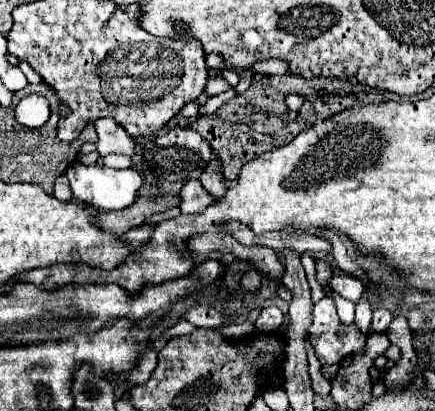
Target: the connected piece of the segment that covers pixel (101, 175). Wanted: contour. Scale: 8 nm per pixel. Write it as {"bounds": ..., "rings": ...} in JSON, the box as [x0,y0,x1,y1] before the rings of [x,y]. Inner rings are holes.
{"bounds":[66,162,144,210],"rings":[[[74,162],[68,170],[66,176],[70,180],[70,188],[72,188],[72,196],[80,202],[88,202],[92,204],[96,210],[122,210],[126,206],[130,206],[136,198],[138,188],[142,186],[144,178],[134,170],[134,168],[126,168],[126,170],[114,170],[114,168],[106,168],[106,166],[86,166],[80,162]]]}

